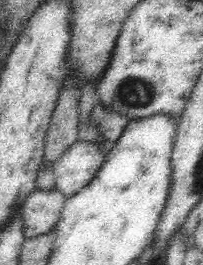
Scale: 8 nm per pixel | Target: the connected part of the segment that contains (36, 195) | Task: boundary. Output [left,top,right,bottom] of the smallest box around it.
[21,188,67,238]

